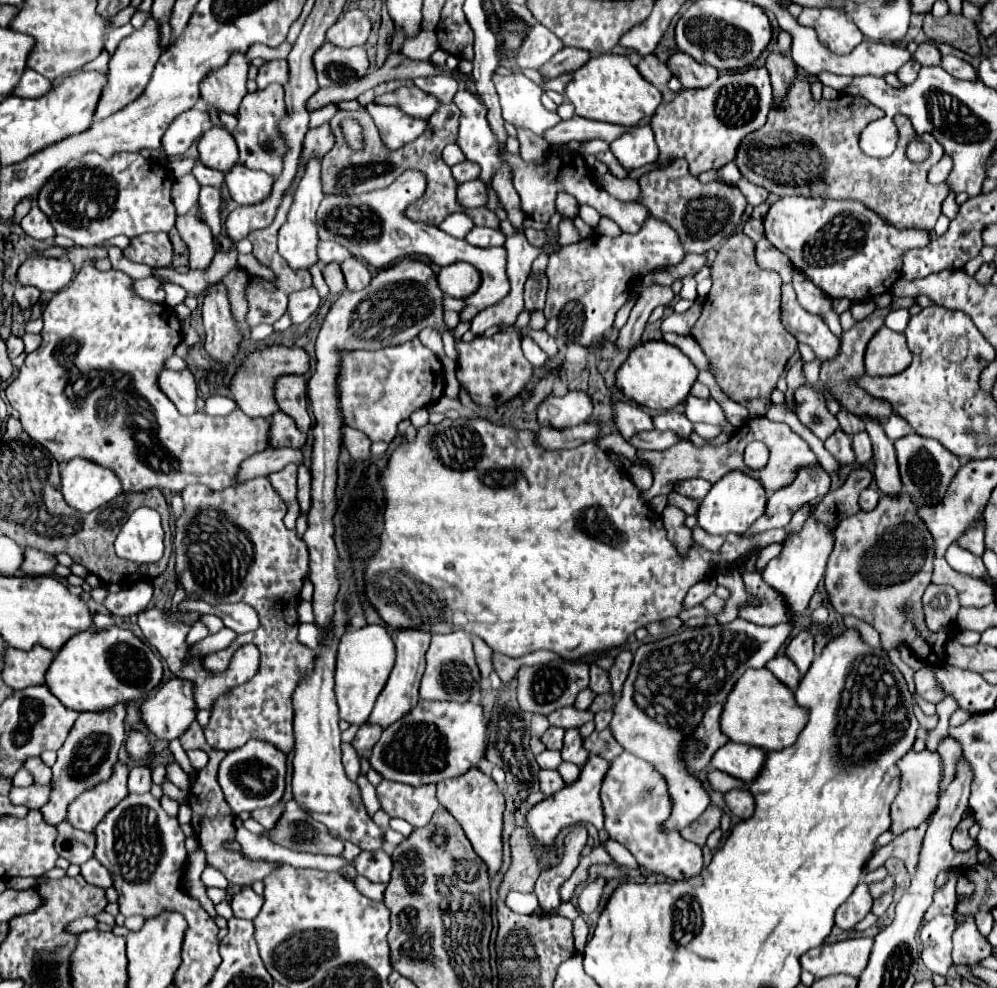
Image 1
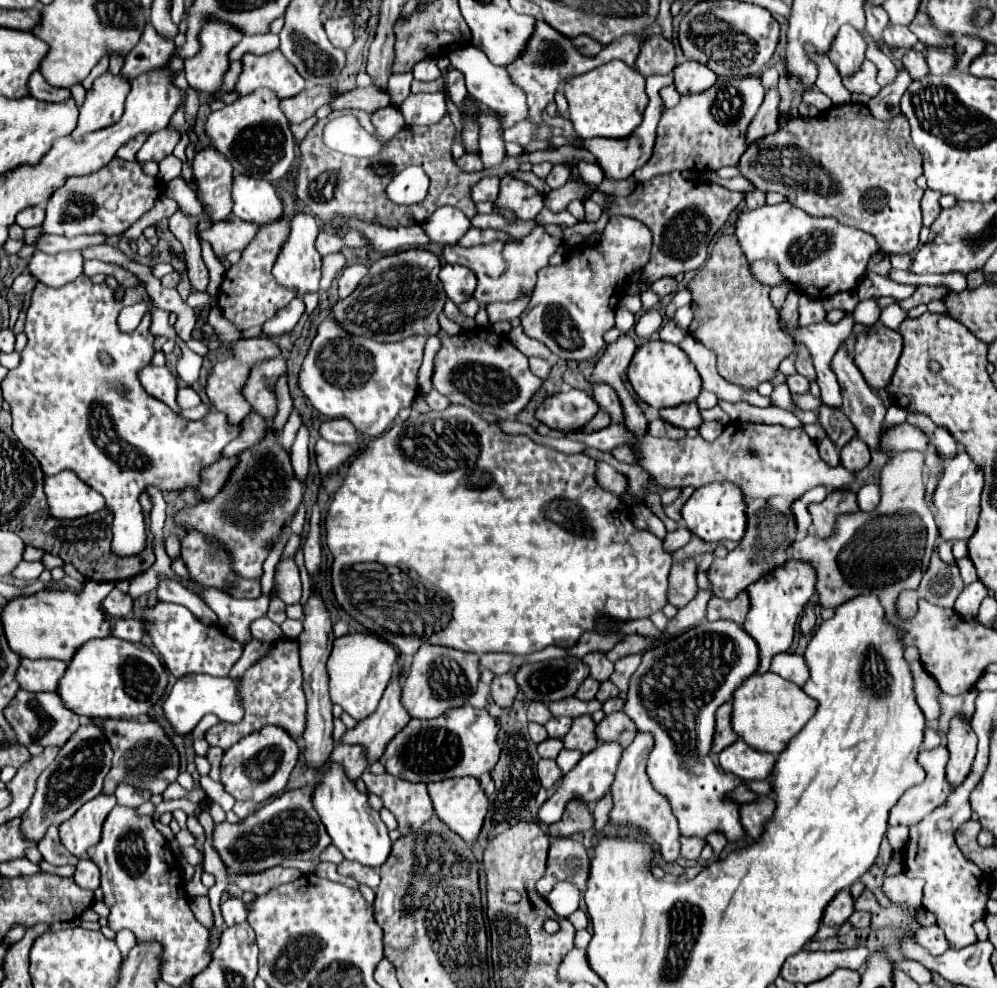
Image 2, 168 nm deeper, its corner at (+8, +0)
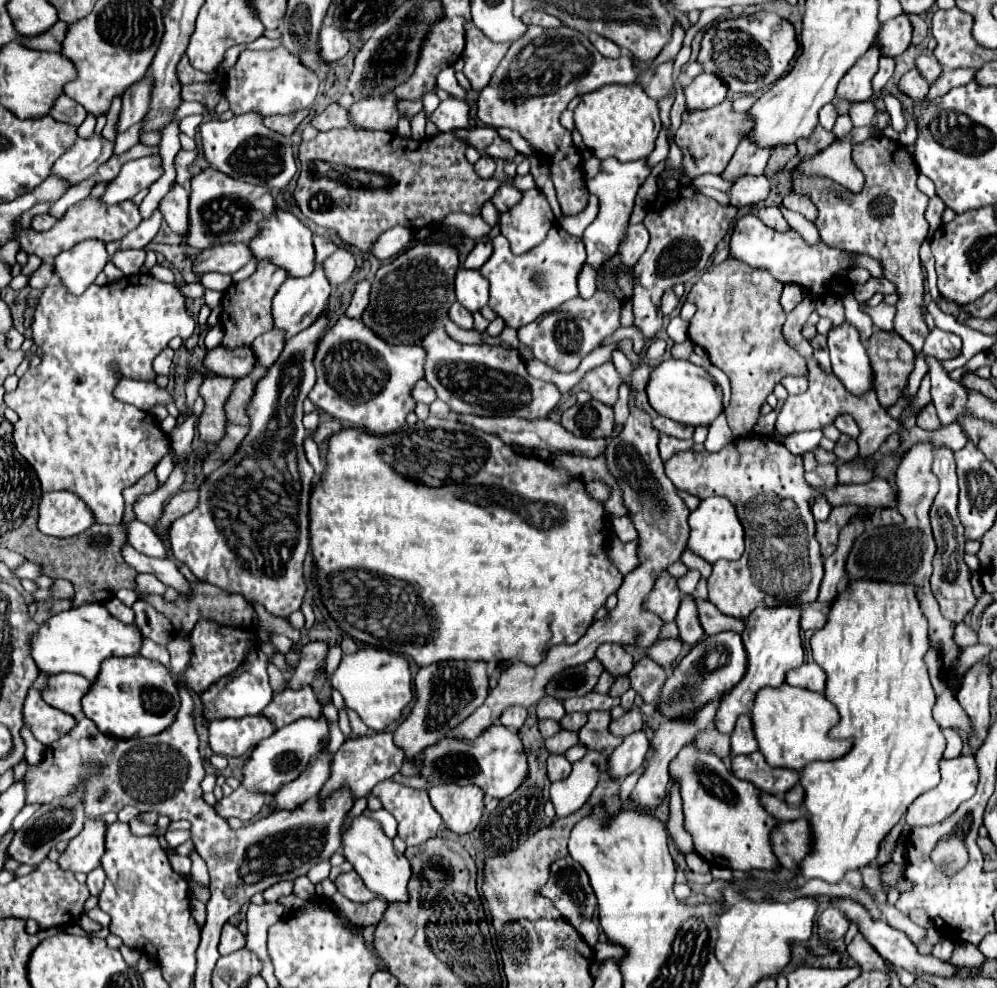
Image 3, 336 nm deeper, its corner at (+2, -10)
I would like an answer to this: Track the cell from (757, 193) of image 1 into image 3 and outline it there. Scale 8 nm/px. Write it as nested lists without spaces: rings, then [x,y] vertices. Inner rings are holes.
[[[763,206],[763,208],[757,210],[757,216],[759,216],[767,226],[771,226],[771,228],[775,228],[775,230],[779,230],[779,232],[791,230],[791,226],[787,224],[787,220],[783,218],[783,214],[781,214],[781,210],[779,210],[777,206]]]

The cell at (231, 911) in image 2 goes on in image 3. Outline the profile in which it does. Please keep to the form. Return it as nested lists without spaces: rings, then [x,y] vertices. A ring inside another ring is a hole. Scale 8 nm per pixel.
[[[225,924],[223,932],[221,932],[221,942],[219,942],[219,954],[227,956],[229,952],[237,952],[239,948],[245,946],[245,934],[233,926],[233,924]]]

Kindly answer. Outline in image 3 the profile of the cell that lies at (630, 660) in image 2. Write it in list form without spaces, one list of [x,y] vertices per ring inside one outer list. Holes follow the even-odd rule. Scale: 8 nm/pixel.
[[[643,658],[633,666],[629,678],[631,688],[635,688],[635,692],[641,694],[645,702],[655,702],[659,700],[659,690],[663,688],[667,674],[657,662],[653,662],[651,658]]]

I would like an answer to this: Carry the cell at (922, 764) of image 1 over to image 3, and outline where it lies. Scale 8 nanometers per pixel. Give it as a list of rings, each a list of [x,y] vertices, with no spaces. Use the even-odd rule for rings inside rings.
[[[961,754],[957,758],[951,758],[951,760],[941,760],[941,782],[931,788],[929,792],[925,792],[923,796],[919,796],[907,810],[907,824],[909,826],[929,826],[929,824],[937,824],[941,822],[943,818],[951,816],[961,802],[969,800],[973,794],[975,794],[975,788],[977,788],[977,780],[979,780],[979,770],[977,770],[977,764],[975,764],[975,756],[973,754]]]

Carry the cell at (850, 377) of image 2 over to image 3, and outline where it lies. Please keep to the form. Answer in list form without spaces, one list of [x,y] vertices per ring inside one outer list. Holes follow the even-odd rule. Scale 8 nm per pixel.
[[[849,322],[831,326],[827,332],[827,344],[835,376],[845,384],[849,392],[867,392],[871,386],[871,364],[857,328]]]

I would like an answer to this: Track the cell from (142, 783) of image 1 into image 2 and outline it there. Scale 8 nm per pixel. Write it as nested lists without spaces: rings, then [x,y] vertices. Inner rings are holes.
[[[129,784],[117,786],[115,796],[117,796],[117,804],[121,806],[141,806],[143,802],[151,800],[149,790],[137,790],[135,786],[129,786]]]

